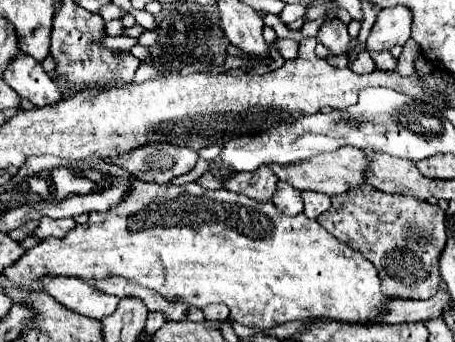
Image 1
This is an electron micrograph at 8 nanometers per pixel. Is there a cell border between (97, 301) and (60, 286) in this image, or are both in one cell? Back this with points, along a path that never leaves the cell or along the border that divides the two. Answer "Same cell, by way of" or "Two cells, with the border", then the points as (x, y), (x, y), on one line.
Same cell, by way of (79, 291)

